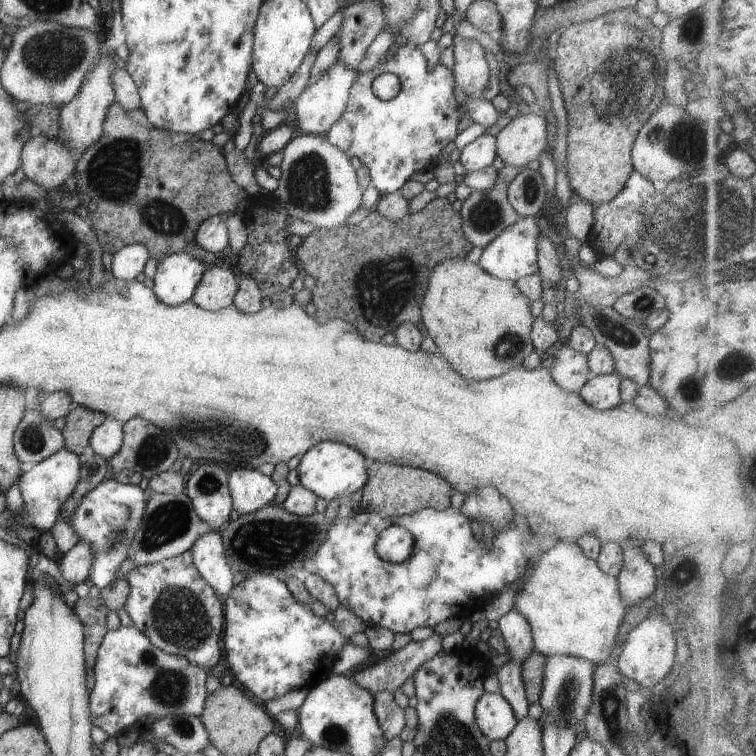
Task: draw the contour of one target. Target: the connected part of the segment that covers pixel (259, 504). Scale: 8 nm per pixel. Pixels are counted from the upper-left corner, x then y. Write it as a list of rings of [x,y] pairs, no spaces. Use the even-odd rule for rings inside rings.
[[[227,468],[227,484],[232,509],[239,515],[249,514],[272,504],[277,486],[269,476],[255,468]]]

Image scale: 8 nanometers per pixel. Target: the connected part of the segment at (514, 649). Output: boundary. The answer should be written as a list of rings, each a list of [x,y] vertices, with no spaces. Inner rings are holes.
[[[515,608],[505,612],[498,620],[498,629],[505,641],[509,661],[519,662],[520,665],[525,662],[525,658],[535,652],[532,642],[532,632],[520,612]]]

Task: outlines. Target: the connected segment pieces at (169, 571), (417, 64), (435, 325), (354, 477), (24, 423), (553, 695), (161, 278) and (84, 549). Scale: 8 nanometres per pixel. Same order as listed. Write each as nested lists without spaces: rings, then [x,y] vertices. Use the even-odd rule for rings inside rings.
[[[190,550],[183,551],[167,560],[160,560],[157,564],[133,566],[126,574],[126,581],[129,583],[129,594],[123,610],[127,612],[127,616],[130,616],[134,627],[141,631],[153,646],[167,654],[183,656],[189,664],[206,671],[217,664],[221,658],[219,640],[223,630],[224,603],[213,592],[213,588],[199,576],[199,572],[193,566]]]
[[[405,45],[393,48],[394,55],[390,60],[382,60],[369,72],[359,74],[353,81],[348,90],[343,114],[337,122],[331,124],[325,134],[327,142],[339,148],[345,156],[355,156],[360,160],[361,165],[369,170],[370,186],[379,193],[397,191],[413,172],[432,167],[441,150],[457,136],[457,124],[460,120],[457,101],[453,96],[454,80],[451,70],[440,63],[429,68],[418,47]],[[381,72],[391,72],[399,80],[399,92],[393,98],[383,100],[371,92],[371,82]]]
[[[443,260],[429,274],[429,284],[421,300],[420,313],[428,337],[437,344],[437,350],[443,352],[441,355],[445,356],[445,360],[453,364],[453,370],[457,370],[463,378],[485,380],[499,376],[509,368],[521,366],[524,358],[534,349],[530,341],[533,317],[529,312],[529,304],[530,300],[519,292],[514,282],[491,276],[476,263],[453,264]]]
[[[321,442],[305,451],[296,466],[296,472],[301,486],[305,486],[315,496],[328,502],[332,498],[346,498],[351,492],[362,488],[367,480],[369,464],[371,464],[371,460],[366,459],[355,448],[345,446],[345,444],[335,444],[335,442]]]
[[[36,392],[37,404],[34,409],[23,410],[13,432],[13,450],[21,464],[34,465],[64,446],[60,430],[53,427],[51,420],[39,414],[39,404],[45,392]]]
[[[563,655],[546,657],[541,672],[541,692],[538,700],[538,704],[543,710],[538,719],[539,724],[543,724],[543,714],[549,714],[553,718],[553,722],[569,722],[573,726],[577,725],[578,731],[582,732],[583,716],[585,716],[585,710],[589,708],[589,702],[591,702],[593,668],[595,668],[595,664],[589,660],[583,660],[583,658]]]
[[[187,252],[162,257],[156,264],[151,292],[165,306],[177,306],[193,294],[206,266]]]
[[[77,540],[67,552],[62,554],[58,568],[65,590],[72,589],[79,582],[87,582],[91,562],[93,562],[93,552],[89,548],[89,542]]]

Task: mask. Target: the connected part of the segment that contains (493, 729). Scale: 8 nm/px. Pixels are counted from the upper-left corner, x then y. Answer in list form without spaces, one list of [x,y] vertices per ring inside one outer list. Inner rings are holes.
[[[487,692],[475,702],[474,722],[488,741],[503,741],[517,724],[513,710],[503,696]]]

